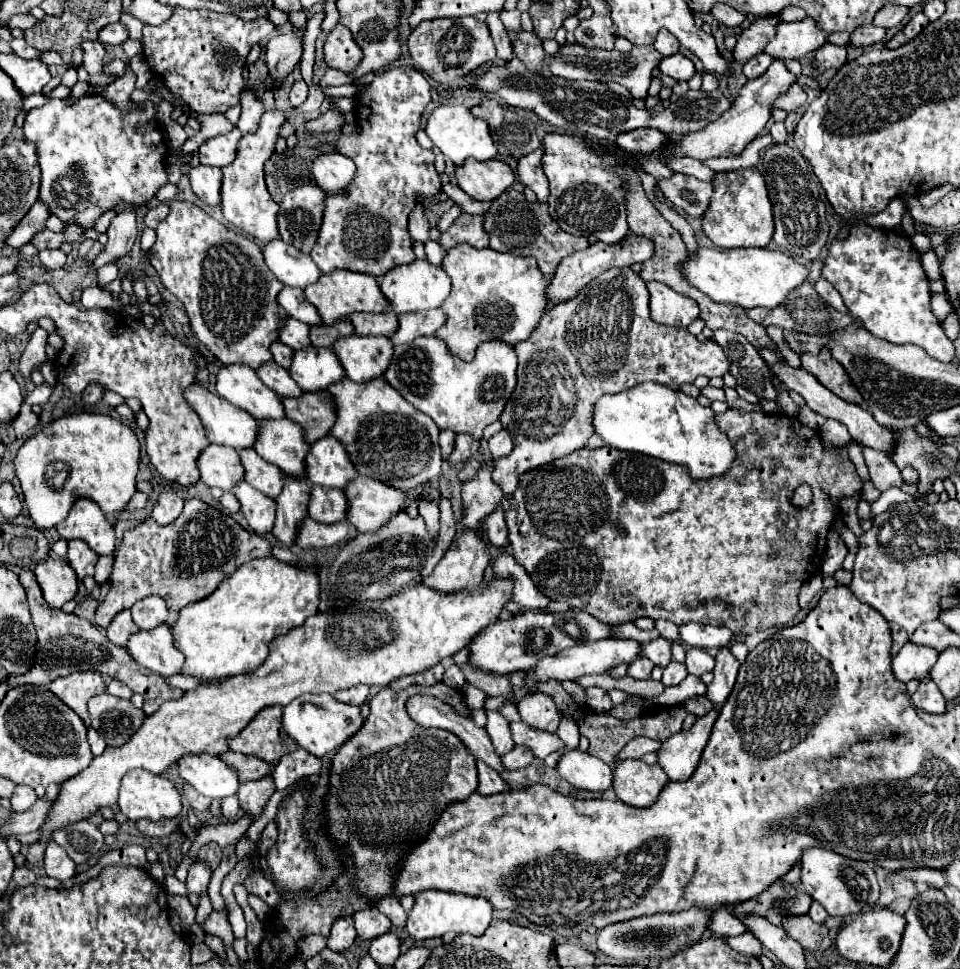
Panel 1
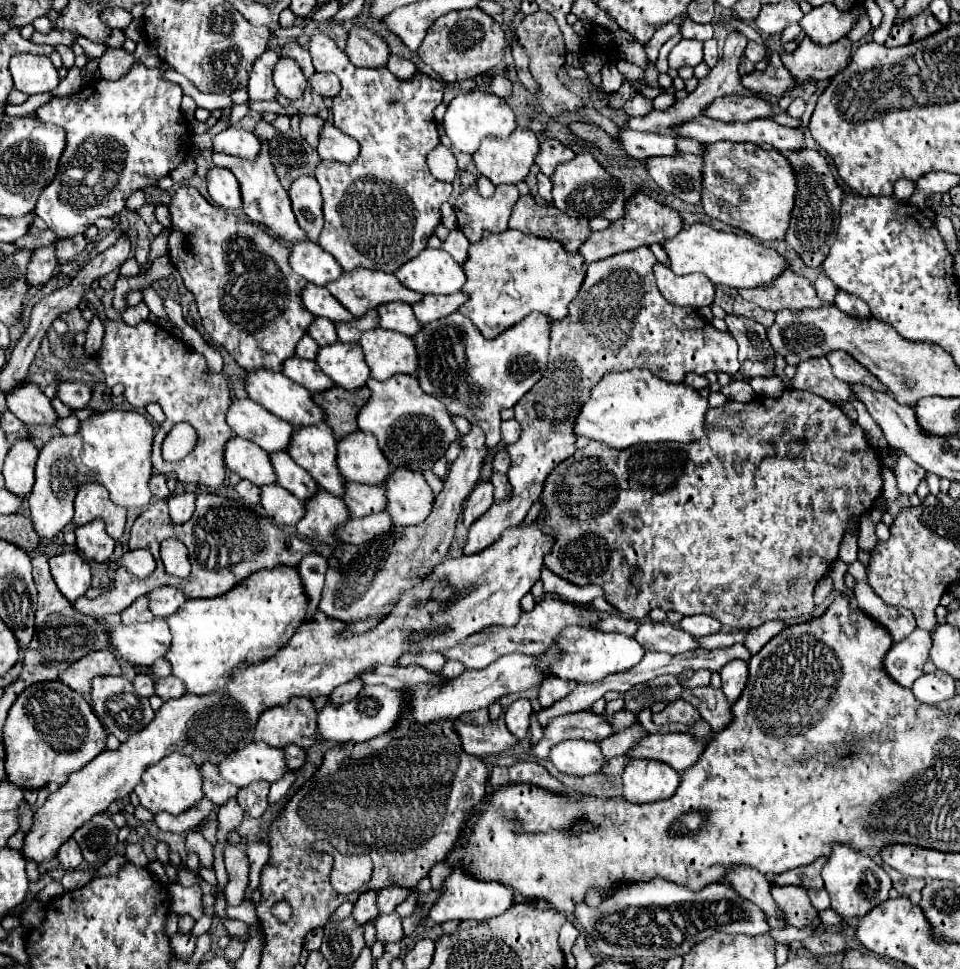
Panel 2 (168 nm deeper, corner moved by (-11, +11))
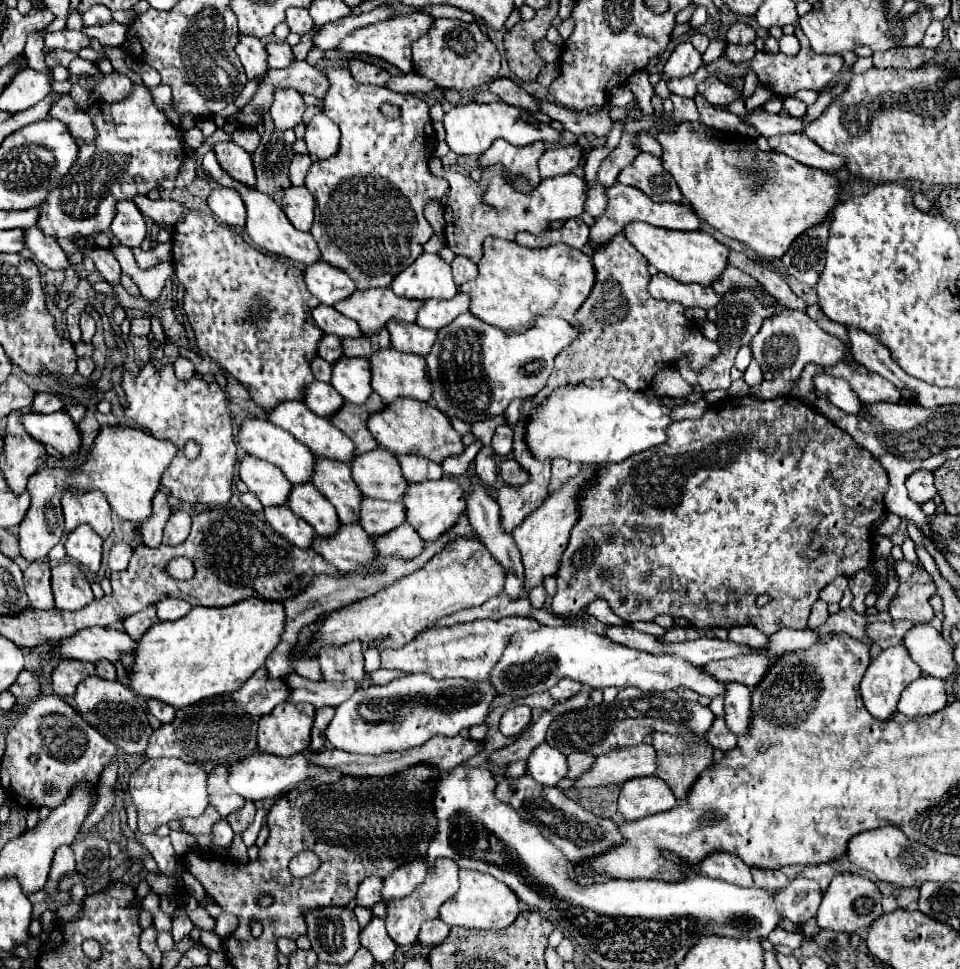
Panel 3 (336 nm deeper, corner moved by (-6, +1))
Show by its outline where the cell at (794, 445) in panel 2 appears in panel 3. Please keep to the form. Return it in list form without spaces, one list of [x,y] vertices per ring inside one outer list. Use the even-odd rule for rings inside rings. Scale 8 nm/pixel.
[[[728,397],[720,403],[710,405],[702,417],[692,421],[678,421],[670,423],[666,429],[666,443],[656,445],[654,449],[646,449],[622,463],[608,463],[606,471],[594,481],[590,489],[582,493],[580,499],[580,521],[572,529],[570,543],[564,551],[562,565],[556,573],[558,577],[558,591],[552,599],[552,613],[558,617],[576,617],[582,615],[584,609],[596,601],[608,601],[610,609],[618,613],[622,619],[634,621],[654,621],[656,615],[672,615],[672,617],[686,617],[700,629],[708,629],[712,625],[732,629],[740,625],[754,625],[766,635],[772,635],[784,627],[788,629],[806,629],[806,621],[814,601],[818,601],[818,593],[832,583],[836,577],[854,577],[856,573],[864,571],[874,577],[874,591],[882,595],[884,585],[880,585],[880,575],[872,561],[870,541],[874,533],[874,523],[884,513],[884,493],[888,489],[888,475],[886,469],[876,461],[876,457],[858,447],[856,441],[838,429],[832,421],[828,421],[822,413],[812,409],[808,403],[796,397],[778,397],[778,399],[756,399],[756,397]],[[732,441],[748,441],[746,447],[734,449],[734,453],[726,453],[726,443]],[[760,593],[770,593],[772,603],[758,609],[756,597]]]

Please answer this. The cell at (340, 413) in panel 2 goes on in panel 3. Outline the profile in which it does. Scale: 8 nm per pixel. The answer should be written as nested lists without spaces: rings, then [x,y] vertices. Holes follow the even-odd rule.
[[[372,393],[370,399],[366,401],[366,405],[344,403],[342,409],[336,415],[332,415],[330,421],[354,441],[358,453],[366,453],[366,451],[372,451],[378,447],[372,433],[366,429],[366,421],[370,415],[382,411],[384,405],[386,403],[382,401],[382,397],[378,397],[378,393]]]

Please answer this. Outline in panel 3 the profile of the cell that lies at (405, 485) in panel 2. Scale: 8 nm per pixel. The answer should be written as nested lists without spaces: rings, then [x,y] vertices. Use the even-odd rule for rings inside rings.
[[[442,477],[438,481],[412,483],[406,491],[404,505],[406,505],[408,523],[418,531],[418,535],[424,537],[424,541],[434,541],[434,539],[442,537],[442,533],[446,533],[446,529],[454,527],[460,515],[464,515],[466,493],[456,481],[452,481],[448,477]]]

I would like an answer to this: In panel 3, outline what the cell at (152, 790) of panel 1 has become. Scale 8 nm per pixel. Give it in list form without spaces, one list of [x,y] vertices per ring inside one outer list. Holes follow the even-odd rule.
[[[148,759],[132,775],[128,793],[138,809],[138,829],[140,833],[154,833],[156,827],[184,817],[200,817],[210,805],[206,793],[208,773],[196,765],[182,759]]]

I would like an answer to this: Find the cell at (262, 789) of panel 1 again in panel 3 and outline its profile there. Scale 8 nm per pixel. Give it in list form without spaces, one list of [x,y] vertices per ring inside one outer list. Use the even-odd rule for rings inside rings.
[[[246,801],[246,805],[244,805],[240,811],[232,813],[230,817],[226,817],[226,821],[230,823],[230,827],[232,827],[232,831],[234,831],[236,835],[242,835],[242,833],[250,827],[250,823],[254,821],[254,815],[256,815],[254,803],[252,803],[252,801]]]

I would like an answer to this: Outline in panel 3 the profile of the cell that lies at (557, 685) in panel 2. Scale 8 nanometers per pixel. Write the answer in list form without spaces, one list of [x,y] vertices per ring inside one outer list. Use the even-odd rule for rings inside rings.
[[[562,679],[558,681],[558,685],[554,685],[550,689],[550,695],[556,699],[556,701],[562,701],[562,699],[568,699],[568,697],[574,697],[578,691],[580,691],[582,685],[578,685],[578,681],[570,681],[570,679]]]

